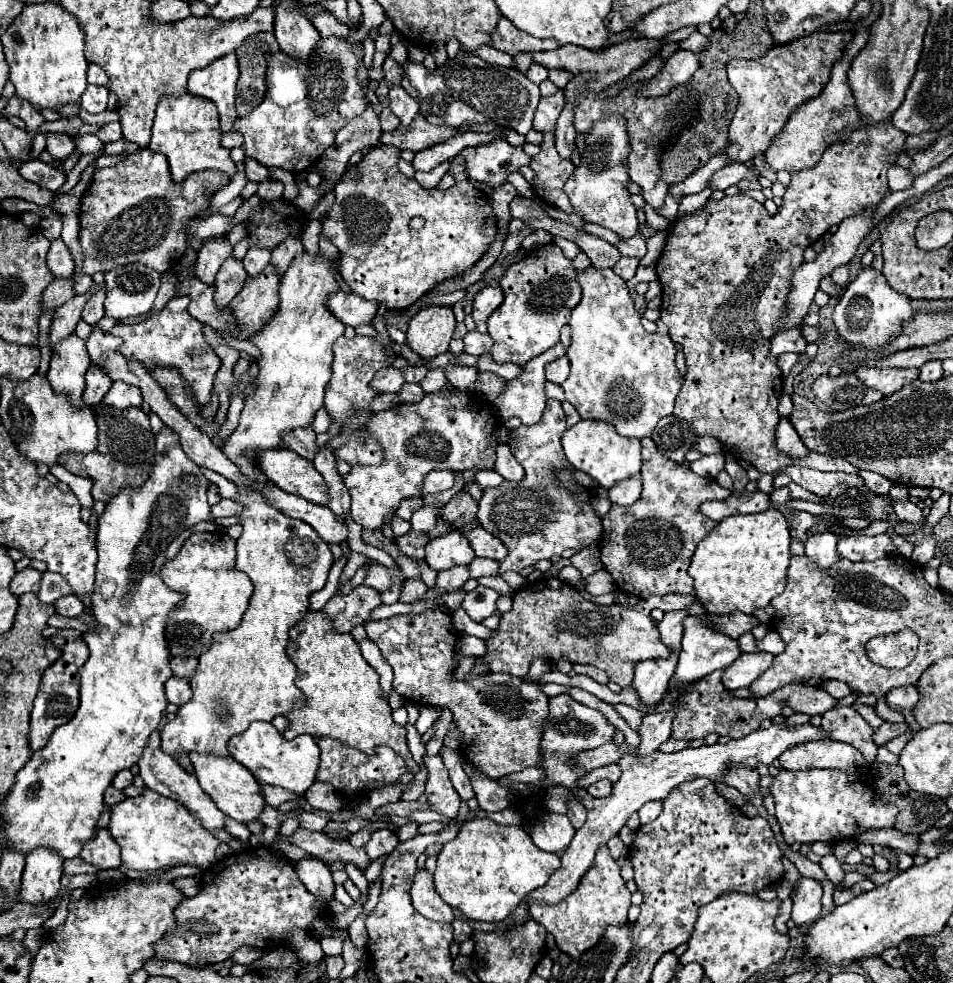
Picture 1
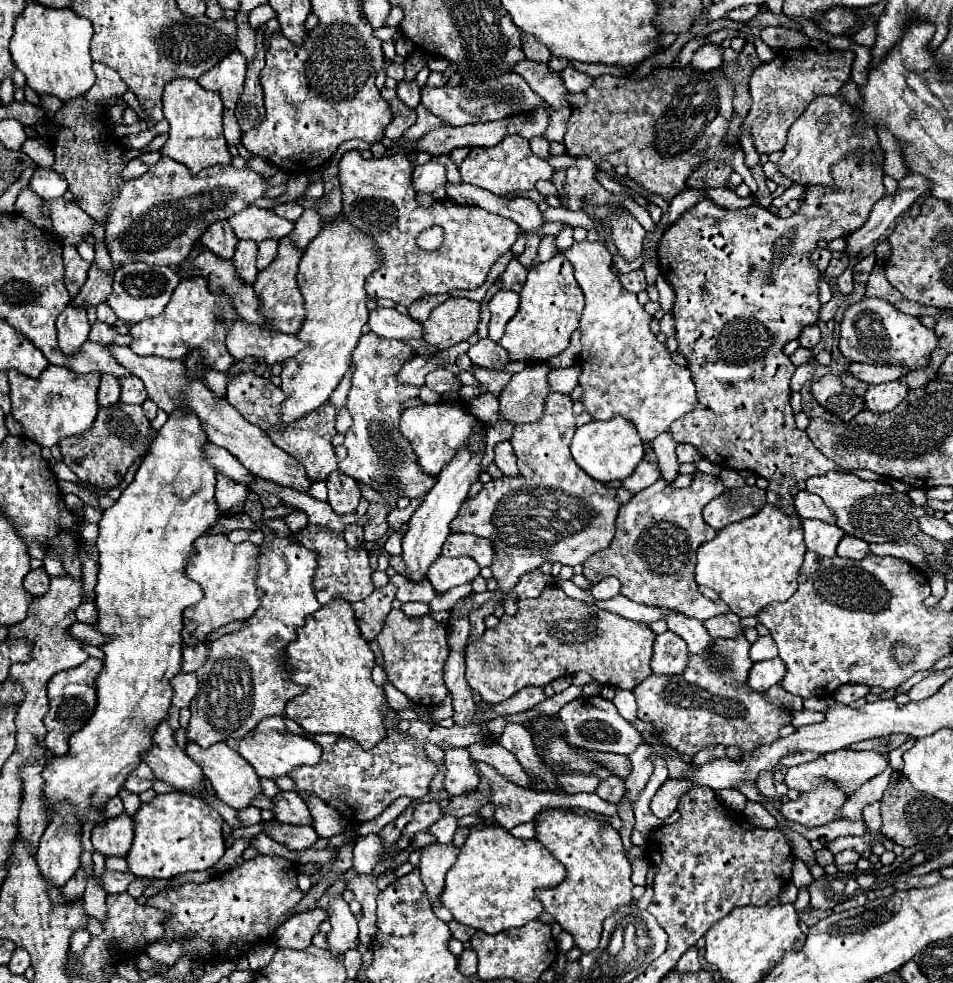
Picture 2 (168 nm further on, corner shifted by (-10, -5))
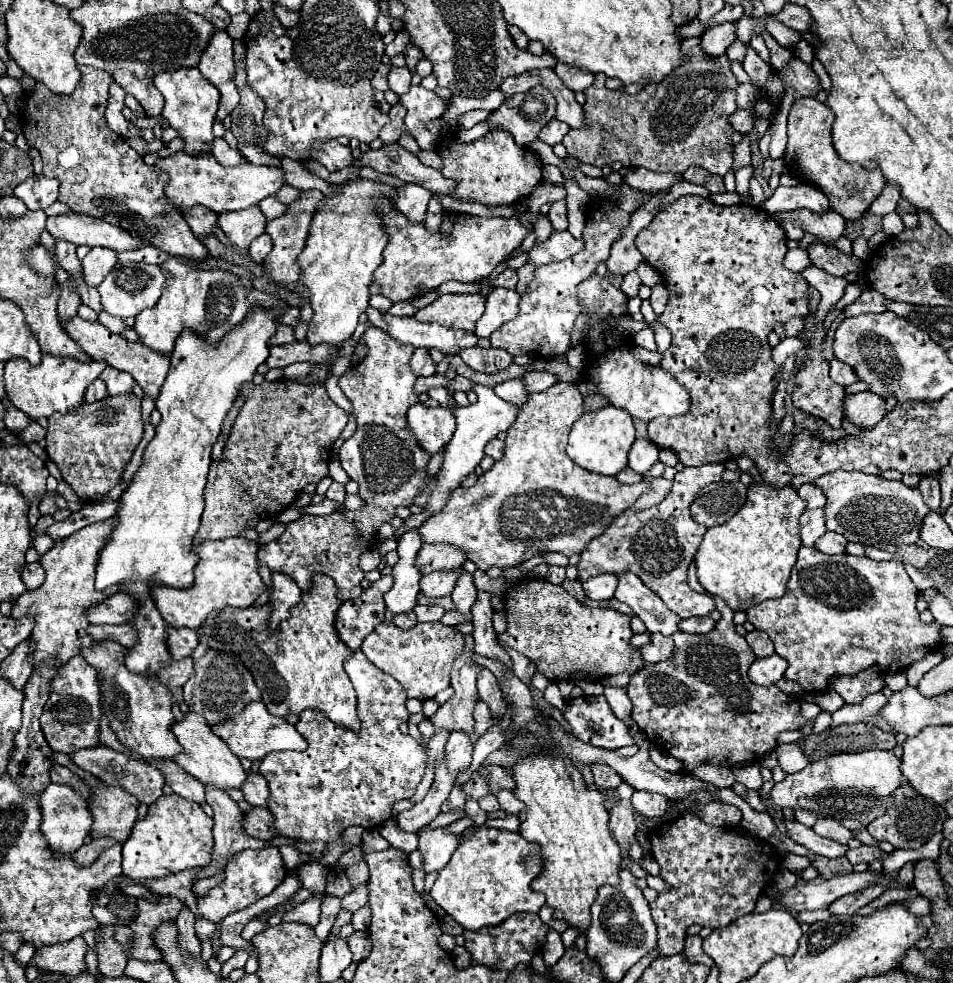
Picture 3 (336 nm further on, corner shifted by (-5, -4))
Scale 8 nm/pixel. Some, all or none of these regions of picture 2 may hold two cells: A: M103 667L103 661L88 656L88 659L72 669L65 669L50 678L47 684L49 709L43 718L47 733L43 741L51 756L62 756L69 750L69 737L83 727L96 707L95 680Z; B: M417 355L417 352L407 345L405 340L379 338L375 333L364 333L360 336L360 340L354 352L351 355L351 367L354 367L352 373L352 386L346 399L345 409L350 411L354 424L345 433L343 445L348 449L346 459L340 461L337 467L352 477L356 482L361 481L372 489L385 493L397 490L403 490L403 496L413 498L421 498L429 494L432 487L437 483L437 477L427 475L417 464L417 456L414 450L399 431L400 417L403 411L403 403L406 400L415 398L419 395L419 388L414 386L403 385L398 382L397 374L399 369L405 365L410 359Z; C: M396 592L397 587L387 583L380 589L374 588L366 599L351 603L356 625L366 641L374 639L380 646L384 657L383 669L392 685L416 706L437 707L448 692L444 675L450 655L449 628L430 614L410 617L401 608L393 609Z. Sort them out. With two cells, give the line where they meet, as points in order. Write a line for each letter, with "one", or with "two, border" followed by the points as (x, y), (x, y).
A: one
B: one
C: two, border (392, 608), (385, 617), (383, 626), (375, 636), (375, 639)

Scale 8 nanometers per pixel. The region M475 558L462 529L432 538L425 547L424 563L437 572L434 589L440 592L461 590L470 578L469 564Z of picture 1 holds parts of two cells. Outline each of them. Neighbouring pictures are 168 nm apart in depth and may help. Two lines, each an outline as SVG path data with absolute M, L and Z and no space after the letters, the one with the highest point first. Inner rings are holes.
M462 529L452 530L448 534L432 538L425 547L424 563L439 573L458 565L466 565L472 562L475 553L470 547Z
M458 565L437 573L436 583L433 588L447 593L461 590L468 578L470 578L469 567Z

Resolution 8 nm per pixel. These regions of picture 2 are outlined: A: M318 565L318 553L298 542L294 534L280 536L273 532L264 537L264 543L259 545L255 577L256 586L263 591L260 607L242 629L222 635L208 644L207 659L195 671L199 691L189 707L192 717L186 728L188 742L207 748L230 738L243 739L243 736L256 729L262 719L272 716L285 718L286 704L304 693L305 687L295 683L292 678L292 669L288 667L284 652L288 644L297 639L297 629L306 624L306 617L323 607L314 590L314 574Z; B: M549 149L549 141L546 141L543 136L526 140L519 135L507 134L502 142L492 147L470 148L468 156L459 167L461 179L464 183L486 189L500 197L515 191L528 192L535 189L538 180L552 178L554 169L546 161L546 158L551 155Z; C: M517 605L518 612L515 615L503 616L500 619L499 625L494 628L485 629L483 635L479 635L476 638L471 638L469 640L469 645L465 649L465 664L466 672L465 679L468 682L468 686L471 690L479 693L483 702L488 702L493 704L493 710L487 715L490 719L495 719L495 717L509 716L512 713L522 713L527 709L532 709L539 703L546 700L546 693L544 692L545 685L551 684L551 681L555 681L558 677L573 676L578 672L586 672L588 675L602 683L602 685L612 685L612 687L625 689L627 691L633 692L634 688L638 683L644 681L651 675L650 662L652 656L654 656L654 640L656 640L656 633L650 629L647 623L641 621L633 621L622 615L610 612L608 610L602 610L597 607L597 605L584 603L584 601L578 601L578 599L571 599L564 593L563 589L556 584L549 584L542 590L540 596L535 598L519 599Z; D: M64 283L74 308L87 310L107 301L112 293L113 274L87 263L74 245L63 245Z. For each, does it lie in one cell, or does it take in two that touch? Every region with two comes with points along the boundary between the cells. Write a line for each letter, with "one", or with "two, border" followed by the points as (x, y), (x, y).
A: one
B: two, border (529, 140), (531, 150), (545, 160)
C: two, border (543, 688), (537, 685), (524, 686), (507, 698), (493, 704)
D: two, border (91, 264), (87, 270), (86, 279), (77, 294), (71, 299)

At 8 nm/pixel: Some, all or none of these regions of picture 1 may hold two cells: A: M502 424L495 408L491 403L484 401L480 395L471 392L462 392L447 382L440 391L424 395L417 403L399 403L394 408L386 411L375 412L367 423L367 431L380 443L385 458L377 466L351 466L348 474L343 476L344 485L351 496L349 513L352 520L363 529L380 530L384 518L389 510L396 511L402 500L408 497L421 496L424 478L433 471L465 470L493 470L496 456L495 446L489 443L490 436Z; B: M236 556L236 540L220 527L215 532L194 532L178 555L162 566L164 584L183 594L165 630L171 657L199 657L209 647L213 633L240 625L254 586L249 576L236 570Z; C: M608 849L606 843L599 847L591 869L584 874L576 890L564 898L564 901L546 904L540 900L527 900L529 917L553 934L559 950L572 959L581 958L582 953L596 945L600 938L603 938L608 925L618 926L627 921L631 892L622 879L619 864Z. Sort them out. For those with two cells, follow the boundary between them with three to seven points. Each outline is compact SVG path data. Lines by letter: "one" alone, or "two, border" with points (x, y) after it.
A: one
B: one
C: one

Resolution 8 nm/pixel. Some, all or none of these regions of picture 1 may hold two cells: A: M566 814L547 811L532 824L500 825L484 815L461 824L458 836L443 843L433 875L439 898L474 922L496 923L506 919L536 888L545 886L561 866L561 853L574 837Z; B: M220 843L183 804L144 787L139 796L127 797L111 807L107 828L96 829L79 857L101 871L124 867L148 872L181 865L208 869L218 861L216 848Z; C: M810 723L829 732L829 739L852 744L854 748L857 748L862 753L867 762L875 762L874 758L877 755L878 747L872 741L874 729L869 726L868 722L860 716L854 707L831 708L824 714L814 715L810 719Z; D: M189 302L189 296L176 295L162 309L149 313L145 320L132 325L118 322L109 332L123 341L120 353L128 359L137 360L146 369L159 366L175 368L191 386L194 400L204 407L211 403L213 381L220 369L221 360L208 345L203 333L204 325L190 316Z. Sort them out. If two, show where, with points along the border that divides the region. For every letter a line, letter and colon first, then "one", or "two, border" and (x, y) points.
A: two, border (523, 825), (523, 829), (541, 849), (559, 854)
B: two, border (107, 826), (108, 833), (119, 846), (121, 866)
C: one
D: one

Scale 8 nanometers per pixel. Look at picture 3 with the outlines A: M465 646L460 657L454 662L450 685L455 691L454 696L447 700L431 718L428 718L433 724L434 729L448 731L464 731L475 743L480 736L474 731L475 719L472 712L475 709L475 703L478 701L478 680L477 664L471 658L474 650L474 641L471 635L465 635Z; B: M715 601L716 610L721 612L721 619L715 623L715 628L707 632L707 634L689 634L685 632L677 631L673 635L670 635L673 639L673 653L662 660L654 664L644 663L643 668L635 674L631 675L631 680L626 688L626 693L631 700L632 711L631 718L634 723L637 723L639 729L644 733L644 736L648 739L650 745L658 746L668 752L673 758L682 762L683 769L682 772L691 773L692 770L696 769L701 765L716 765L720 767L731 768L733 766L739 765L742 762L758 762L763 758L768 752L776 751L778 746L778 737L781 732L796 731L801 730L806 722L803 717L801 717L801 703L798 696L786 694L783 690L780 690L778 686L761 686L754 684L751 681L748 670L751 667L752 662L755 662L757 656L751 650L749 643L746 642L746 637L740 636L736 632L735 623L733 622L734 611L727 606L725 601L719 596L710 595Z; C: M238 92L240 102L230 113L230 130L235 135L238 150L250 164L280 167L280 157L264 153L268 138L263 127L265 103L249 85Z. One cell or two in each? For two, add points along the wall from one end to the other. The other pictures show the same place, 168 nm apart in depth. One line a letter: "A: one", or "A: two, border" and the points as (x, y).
A: one
B: one
C: one

